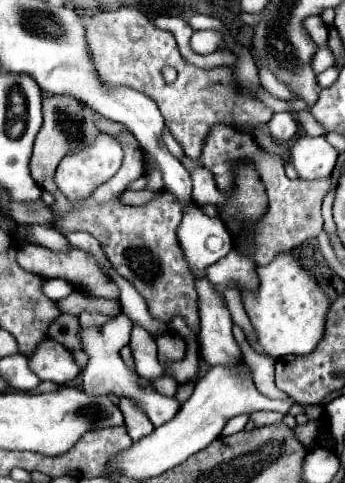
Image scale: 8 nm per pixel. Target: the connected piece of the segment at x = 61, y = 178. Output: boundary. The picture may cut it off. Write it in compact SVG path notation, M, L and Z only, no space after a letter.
M100 135L92 145L84 147L82 151L64 157L64 161L58 165L54 181L58 185L58 189L66 195L68 201L82 201L88 199L92 195L92 191L96 187L100 187L102 183L106 183L122 165L122 147L118 141L114 141L114 137L108 135Z

